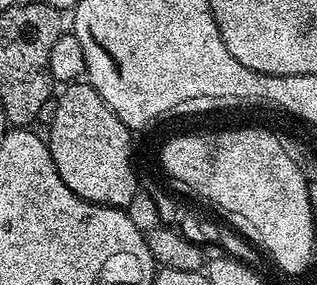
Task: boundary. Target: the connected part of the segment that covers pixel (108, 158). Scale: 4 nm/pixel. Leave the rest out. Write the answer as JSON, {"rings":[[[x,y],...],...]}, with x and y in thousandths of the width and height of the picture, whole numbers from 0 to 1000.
{"rings":[[[274,288],[211,298],[177,344],[183,389],[174,393],[170,428],[145,449],[145,488],[170,582],[183,582],[183,611],[196,611],[196,639],[208,639],[246,695],[281,702],[290,716],[401,733],[404,712],[429,688],[429,589],[413,561],[420,467]]]}

